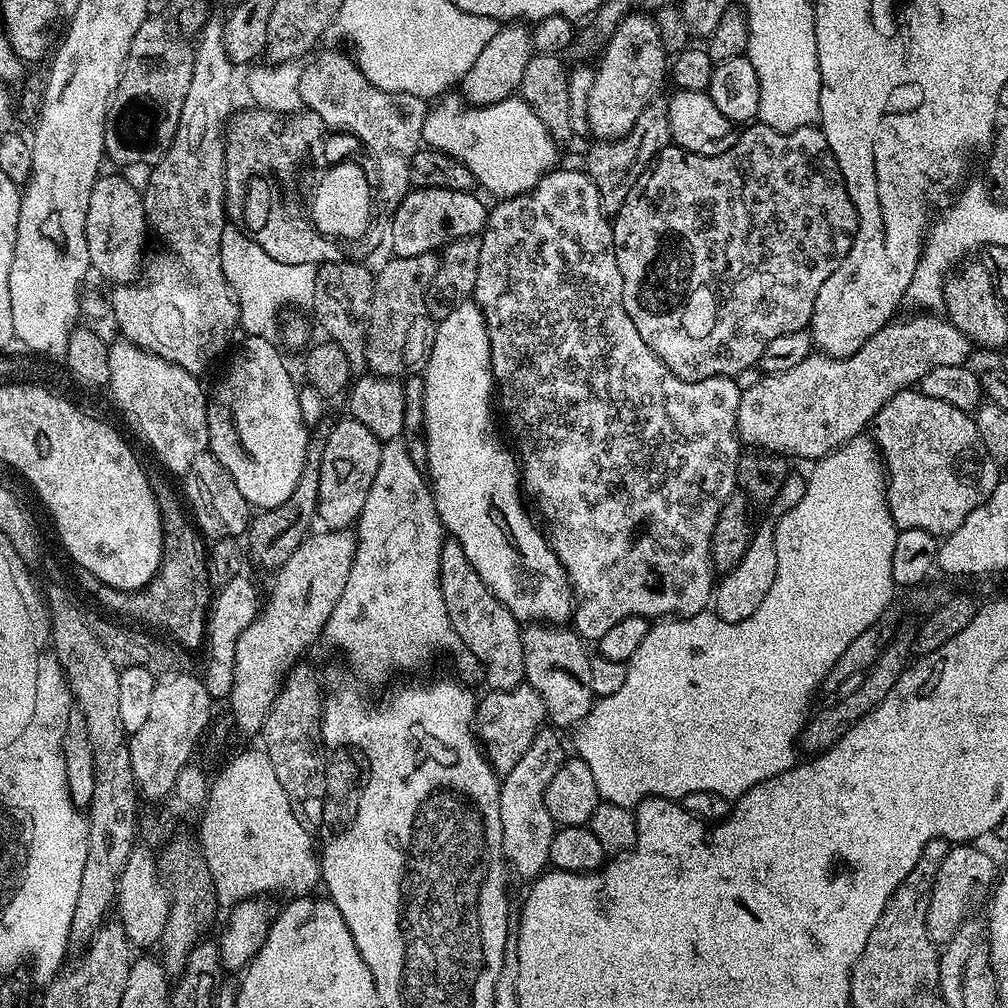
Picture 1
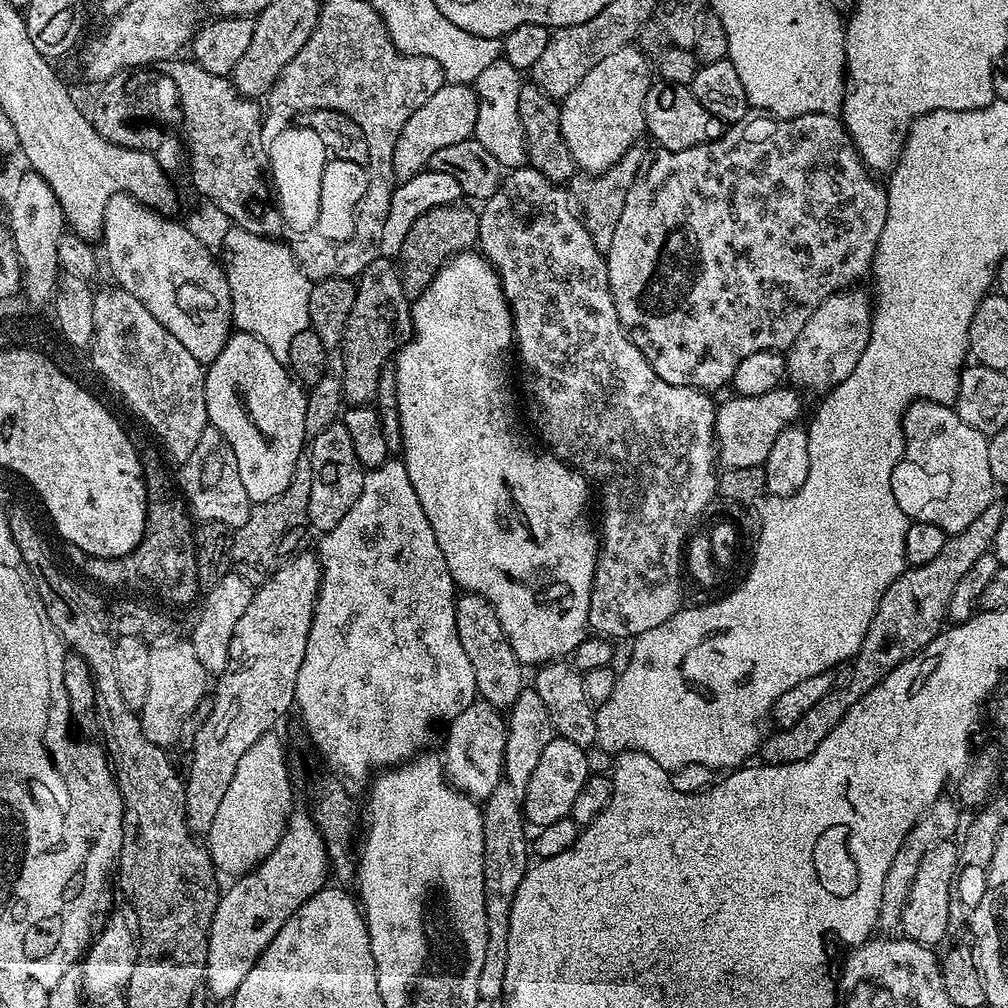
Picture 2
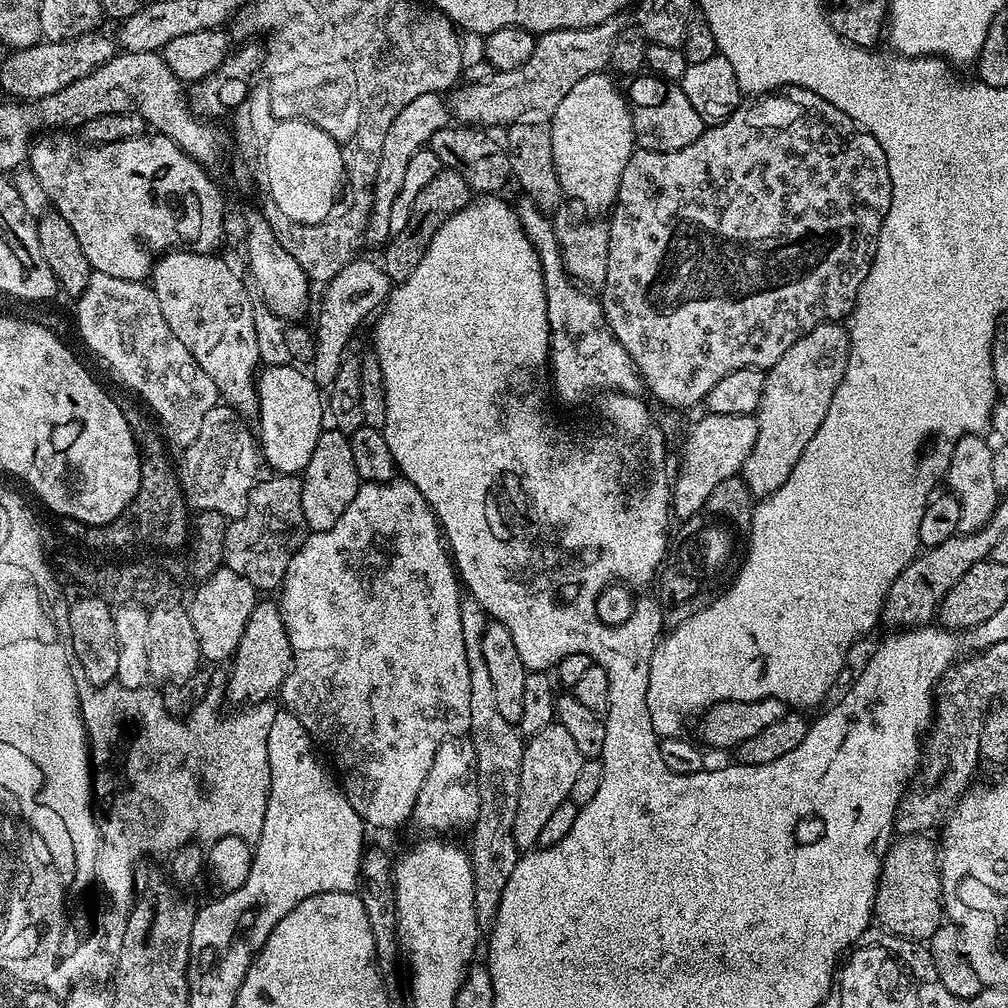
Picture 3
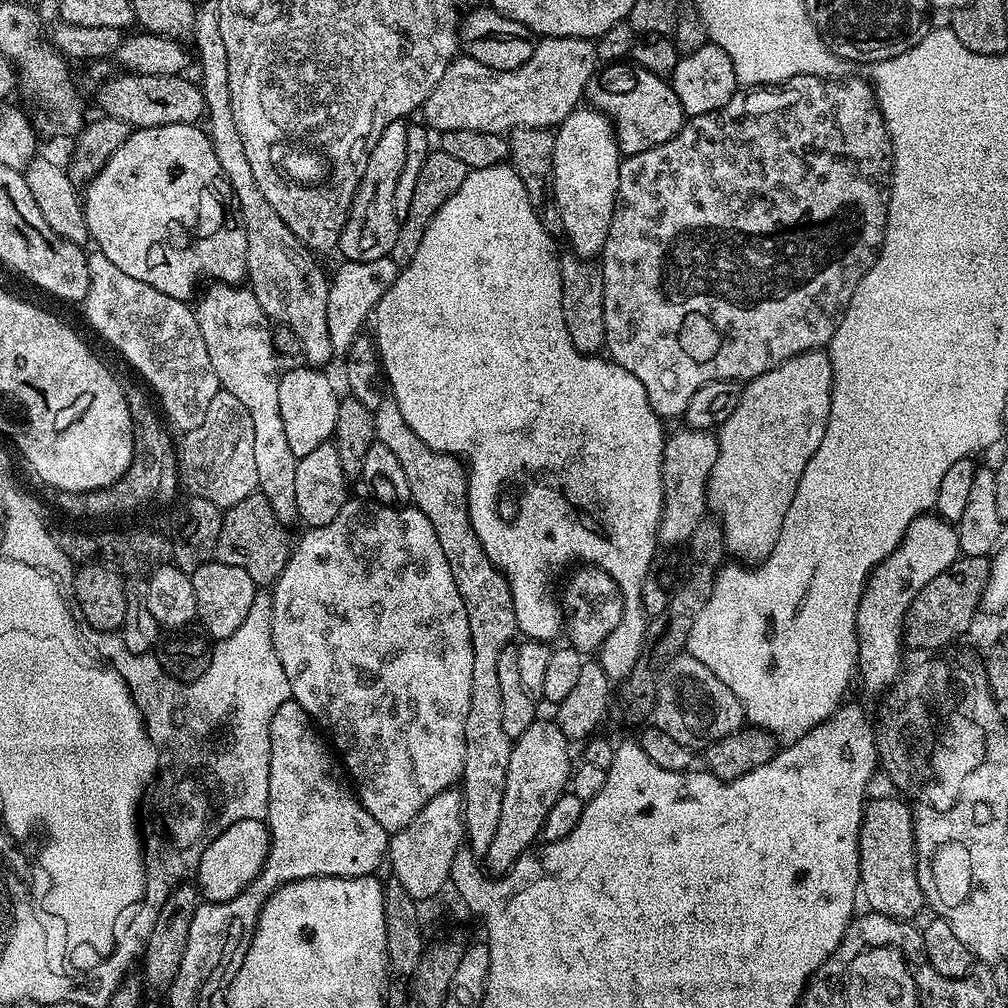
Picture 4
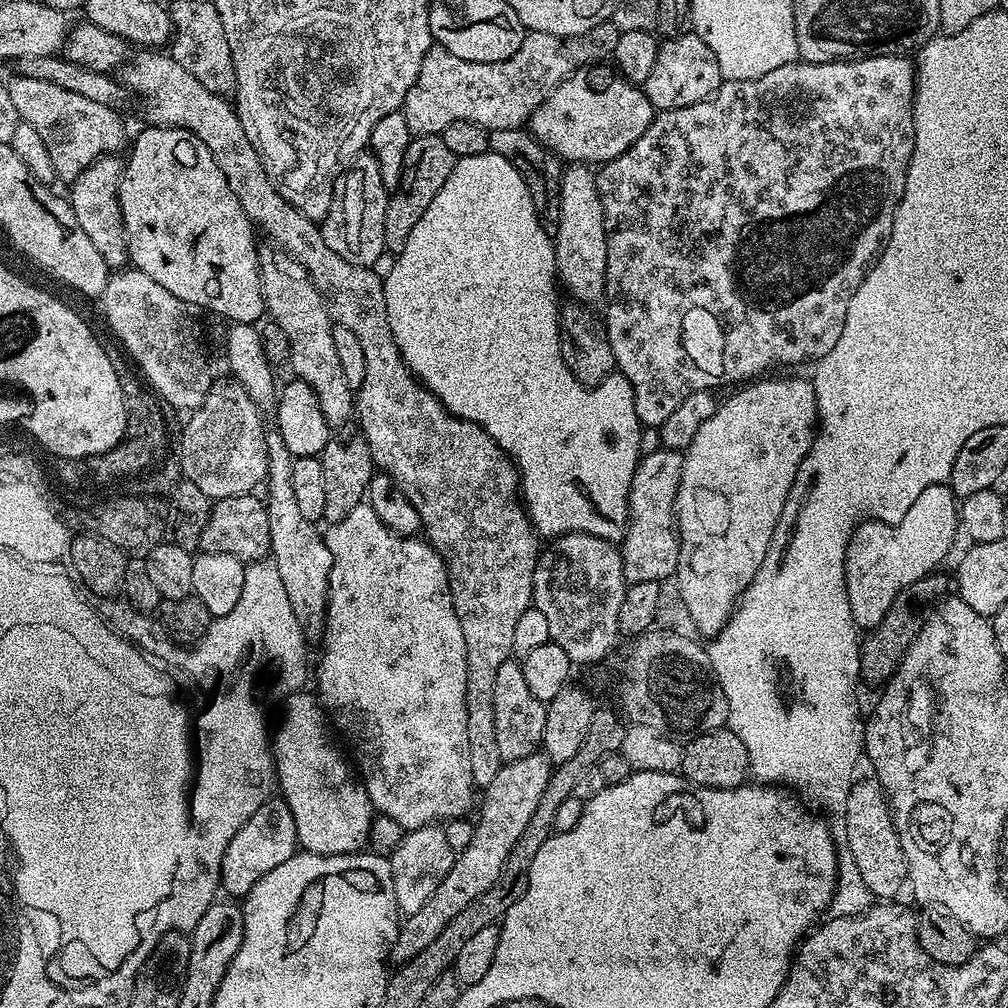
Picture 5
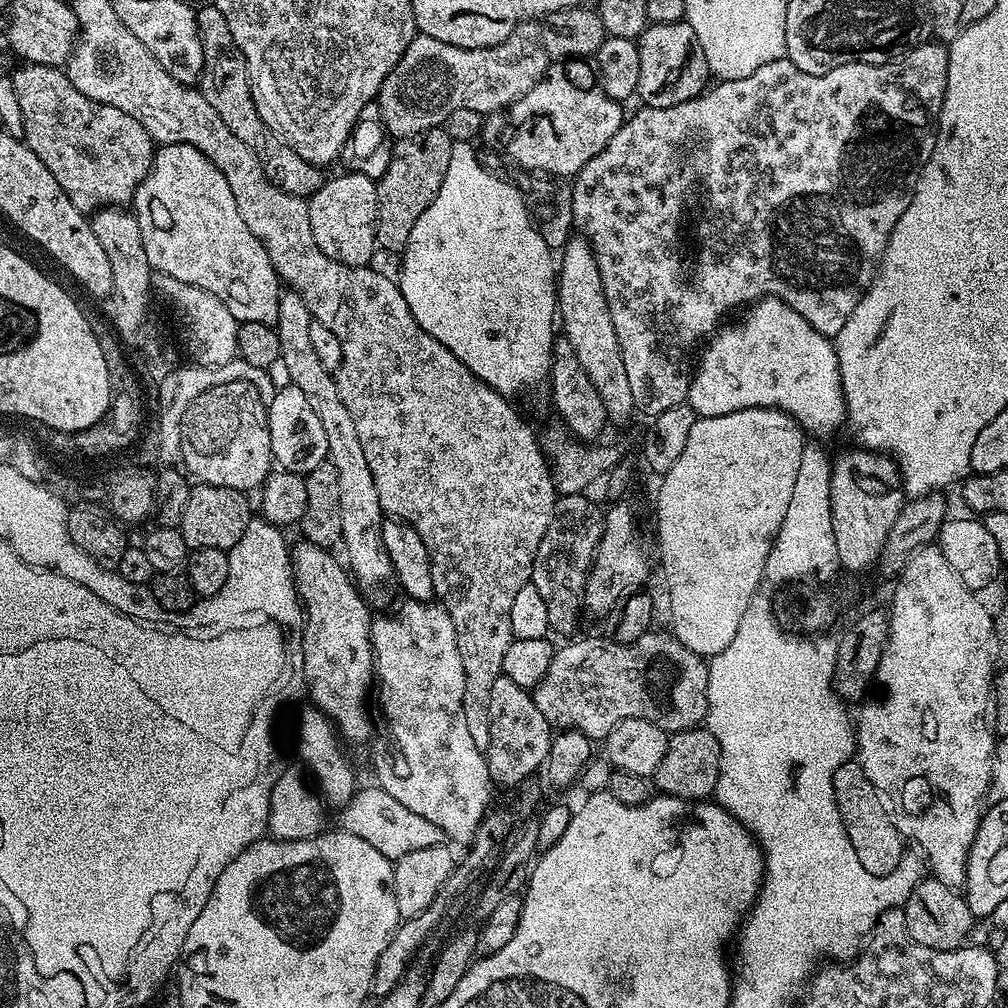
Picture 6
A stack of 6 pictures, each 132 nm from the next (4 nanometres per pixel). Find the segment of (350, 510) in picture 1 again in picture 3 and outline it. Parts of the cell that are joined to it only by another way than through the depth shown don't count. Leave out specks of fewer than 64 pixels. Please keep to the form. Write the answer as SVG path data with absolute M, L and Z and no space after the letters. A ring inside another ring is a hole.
M339 430L321 432L318 446L314 446L314 454L310 454L310 462L302 473L302 514L306 514L309 529L314 532L330 530L330 526L346 514L346 506L354 502L361 483L348 436Z

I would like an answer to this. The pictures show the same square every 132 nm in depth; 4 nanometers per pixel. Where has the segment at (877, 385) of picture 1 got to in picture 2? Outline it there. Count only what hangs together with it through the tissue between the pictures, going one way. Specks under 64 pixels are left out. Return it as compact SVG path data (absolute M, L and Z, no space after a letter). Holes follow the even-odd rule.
M781 386L766 394L757 396L733 395L732 400L721 403L716 410L716 450L718 460L724 468L741 468L742 466L761 467L774 446L774 438L782 430L795 425L803 410L801 393L792 386Z

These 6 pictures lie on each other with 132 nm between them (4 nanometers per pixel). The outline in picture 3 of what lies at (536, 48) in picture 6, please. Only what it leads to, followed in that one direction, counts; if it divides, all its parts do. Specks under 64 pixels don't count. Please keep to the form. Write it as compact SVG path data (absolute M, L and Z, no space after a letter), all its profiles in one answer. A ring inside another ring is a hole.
M613 18L589 28L563 28L543 33L536 41L534 54L522 66L518 66L518 70L493 71L492 76L478 81L477 84L461 83L450 96L451 115L455 119L457 116L460 119L457 121L464 126L492 126L488 124L507 126L518 120L525 120L531 124L551 121L554 110L558 110L562 98L566 98L566 94L570 94L570 89L575 84L582 82L582 78L586 78L590 74L605 71L611 65L614 42L618 38L621 27L621 21Z

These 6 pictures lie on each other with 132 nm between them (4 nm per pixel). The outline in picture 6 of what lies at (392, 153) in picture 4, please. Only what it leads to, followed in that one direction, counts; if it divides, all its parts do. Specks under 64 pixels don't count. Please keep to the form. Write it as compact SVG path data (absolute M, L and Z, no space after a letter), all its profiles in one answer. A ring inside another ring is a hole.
M345 171L343 175L336 176L333 180L325 179L320 188L312 193L308 200L310 230L314 230L314 242L318 242L318 250L322 250L322 254L351 268L363 268L368 266L371 256L378 249L376 242L376 207L378 206L376 181L357 172Z

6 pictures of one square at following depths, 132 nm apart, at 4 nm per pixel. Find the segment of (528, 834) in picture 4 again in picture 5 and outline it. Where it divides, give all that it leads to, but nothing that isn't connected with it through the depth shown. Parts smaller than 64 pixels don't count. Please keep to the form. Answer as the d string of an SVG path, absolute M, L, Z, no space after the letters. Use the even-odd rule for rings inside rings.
M539 751L531 752L526 758L501 763L494 782L482 789L484 801L480 804L480 817L475 817L473 833L466 848L455 853L450 874L442 878L442 886L434 890L430 902L426 902L418 914L401 919L398 938L394 938L390 957L393 965L405 964L414 958L414 954L422 954L422 950L426 950L426 946L430 946L430 942L434 942L434 938L446 930L446 922L450 922L450 918L458 918L458 914L462 914L462 910L466 910L474 898L486 894L486 890L498 882L498 874L502 874L506 858L510 850L514 850L514 842L518 842L522 830L526 830L530 814L534 814L542 798L542 790L546 790L552 769L548 757Z

